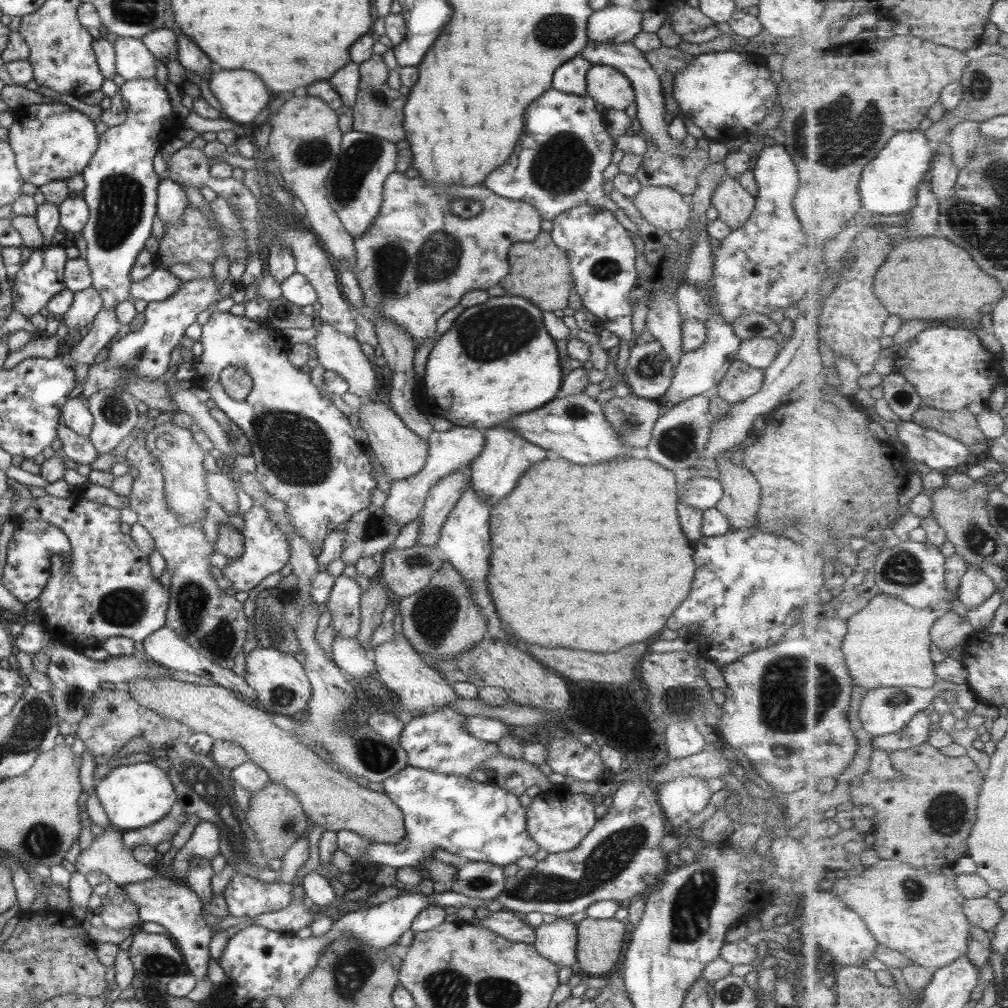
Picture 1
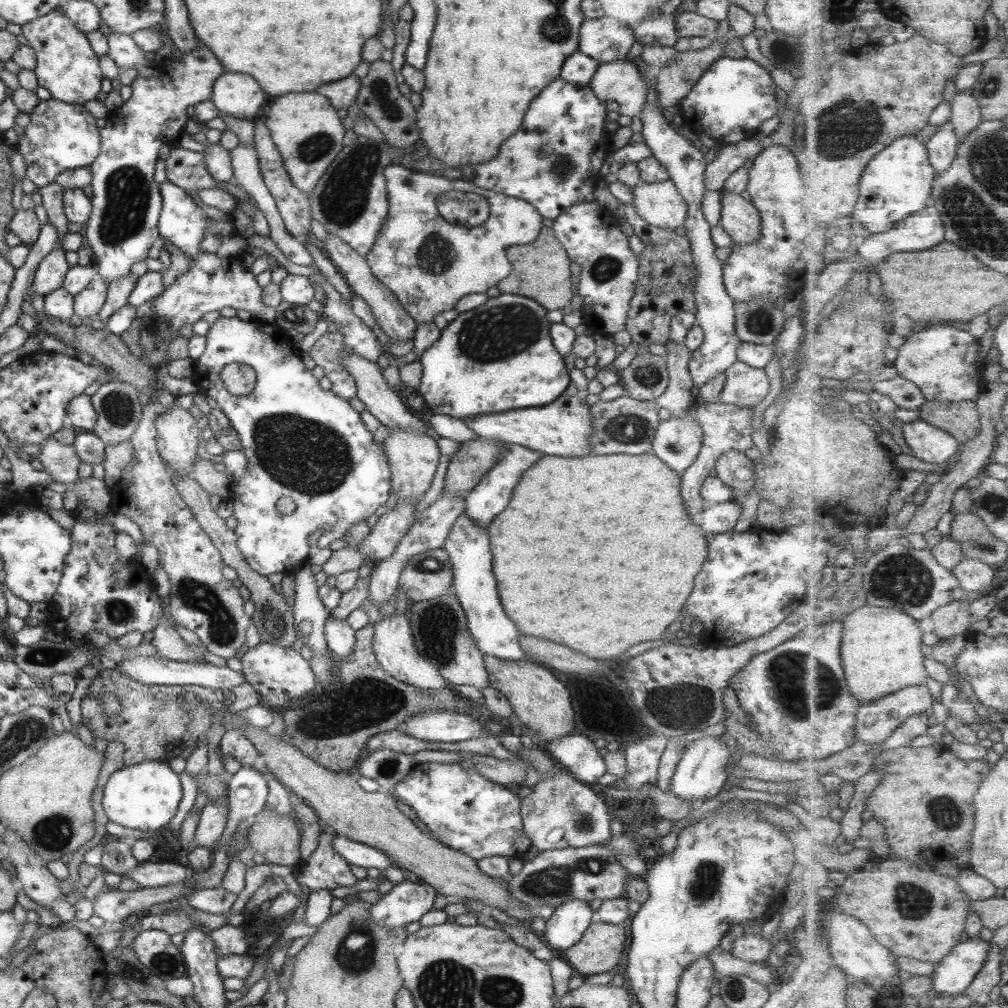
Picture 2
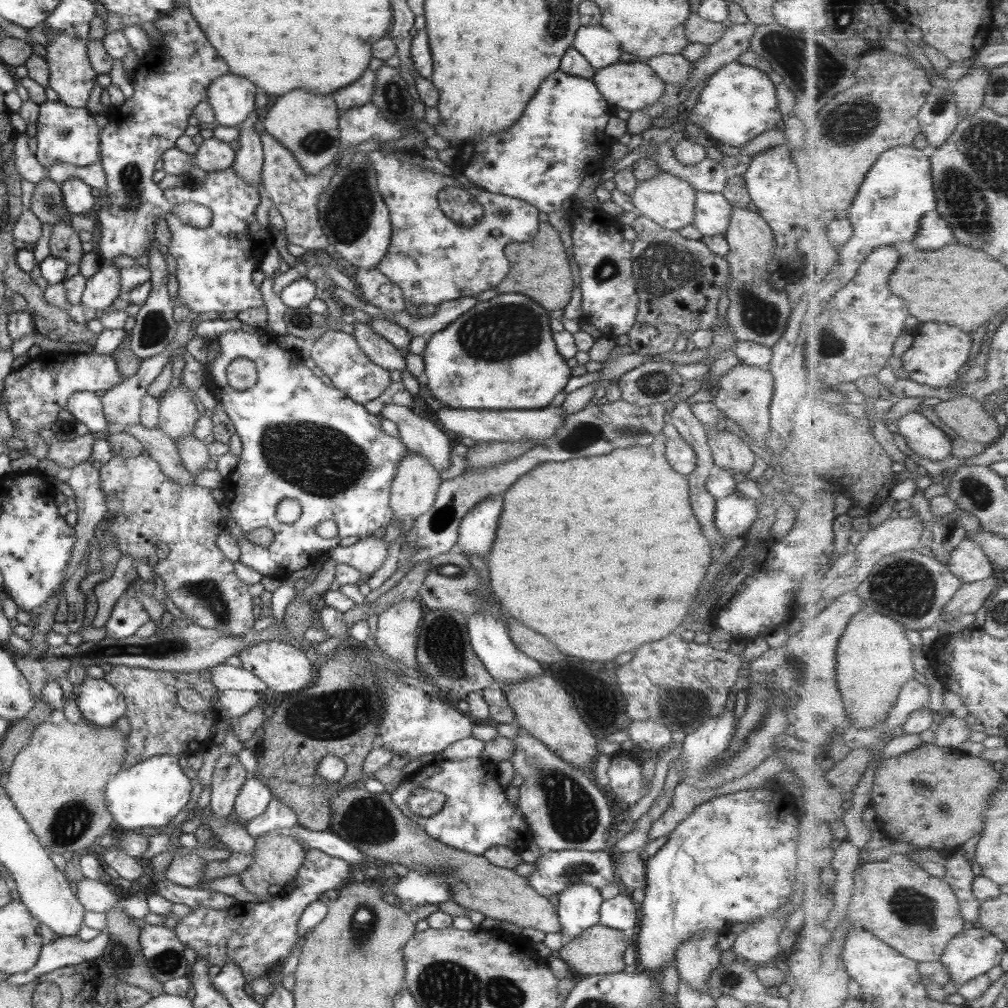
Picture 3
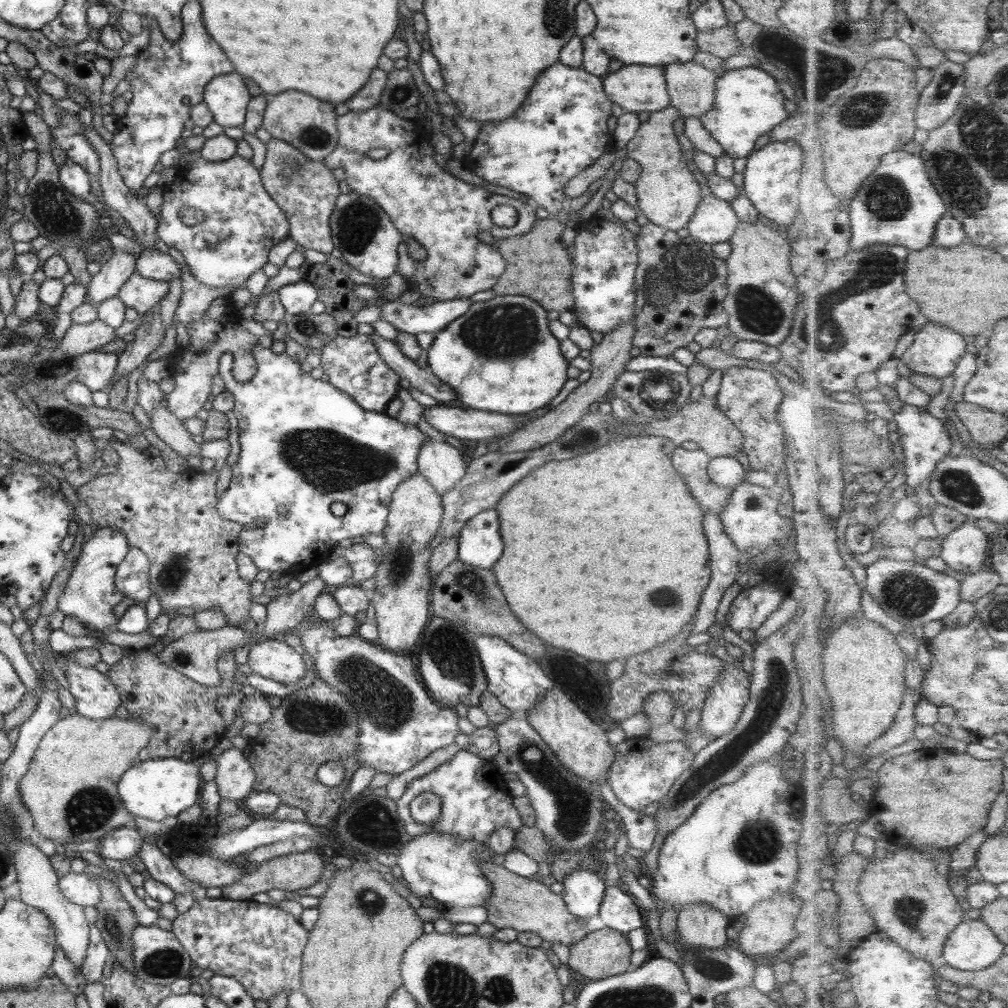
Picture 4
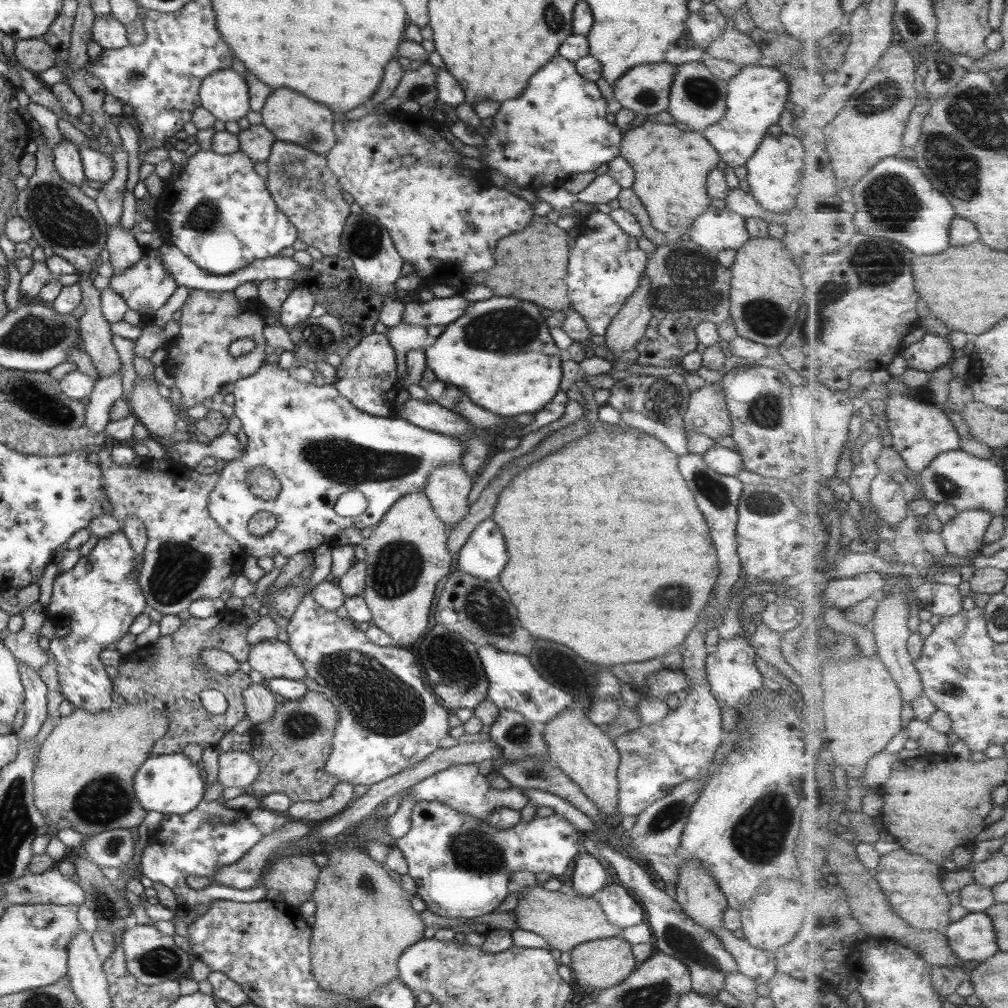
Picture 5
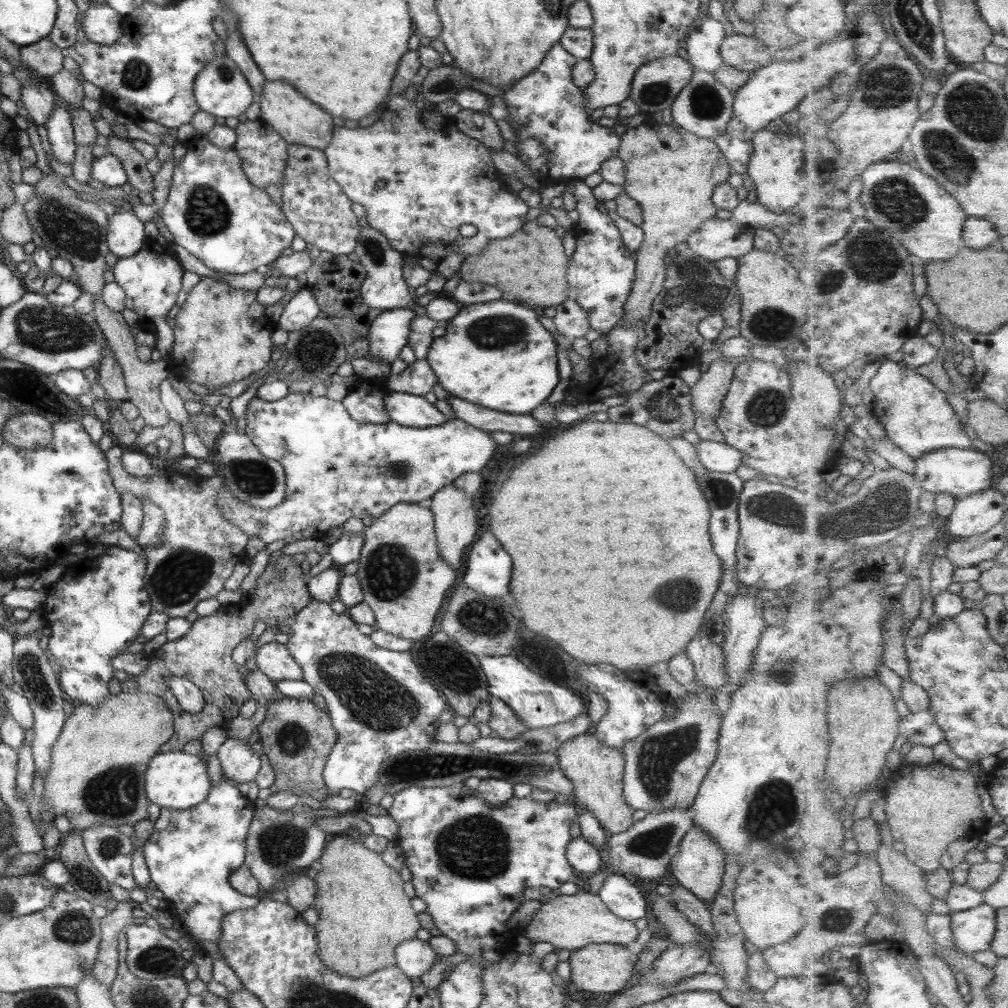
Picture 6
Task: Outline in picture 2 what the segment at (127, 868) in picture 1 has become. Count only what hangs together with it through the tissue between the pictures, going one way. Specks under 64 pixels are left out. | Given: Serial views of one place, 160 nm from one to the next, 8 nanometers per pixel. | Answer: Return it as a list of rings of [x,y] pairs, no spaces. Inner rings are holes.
[[[143,861],[142,863],[137,862],[130,871],[123,873],[121,877],[137,882],[139,889],[143,889],[176,884],[191,874],[191,869],[175,862],[151,863]]]

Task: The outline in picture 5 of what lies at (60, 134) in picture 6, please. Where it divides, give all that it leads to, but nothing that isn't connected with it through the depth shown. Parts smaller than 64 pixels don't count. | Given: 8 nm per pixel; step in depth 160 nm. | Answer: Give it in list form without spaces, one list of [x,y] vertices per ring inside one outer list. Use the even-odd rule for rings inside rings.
[[[63,139],[57,147],[51,149],[51,154],[53,154],[55,171],[57,171],[57,175],[62,180],[76,187],[86,180],[83,174],[79,152],[75,145]]]

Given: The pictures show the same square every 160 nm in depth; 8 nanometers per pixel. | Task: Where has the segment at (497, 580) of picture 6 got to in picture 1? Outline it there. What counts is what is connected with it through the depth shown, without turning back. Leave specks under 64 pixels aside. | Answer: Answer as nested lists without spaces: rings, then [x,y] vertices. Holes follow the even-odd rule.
[[[497,425],[482,430],[484,433],[484,446],[481,452],[468,463],[468,478],[474,493],[485,501],[489,506],[495,505],[495,502],[503,496],[507,496],[513,486],[517,484],[519,476],[536,462],[541,462],[550,457],[548,450],[543,450],[527,442],[522,436],[519,436],[513,429],[505,425]]]

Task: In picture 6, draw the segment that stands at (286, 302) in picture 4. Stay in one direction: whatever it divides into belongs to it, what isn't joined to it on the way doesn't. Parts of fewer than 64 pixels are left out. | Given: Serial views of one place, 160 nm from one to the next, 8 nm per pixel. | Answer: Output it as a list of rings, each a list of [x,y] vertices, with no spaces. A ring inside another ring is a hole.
[[[299,288],[283,305],[276,327],[293,332],[307,326],[319,314],[319,308],[314,296],[307,288]]]

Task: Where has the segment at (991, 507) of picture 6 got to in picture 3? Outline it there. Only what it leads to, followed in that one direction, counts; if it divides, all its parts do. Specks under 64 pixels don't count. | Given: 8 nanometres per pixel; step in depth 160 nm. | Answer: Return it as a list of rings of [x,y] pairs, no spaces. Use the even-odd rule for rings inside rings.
[[[969,535],[951,553],[947,566],[964,582],[977,582],[997,575],[995,564]]]

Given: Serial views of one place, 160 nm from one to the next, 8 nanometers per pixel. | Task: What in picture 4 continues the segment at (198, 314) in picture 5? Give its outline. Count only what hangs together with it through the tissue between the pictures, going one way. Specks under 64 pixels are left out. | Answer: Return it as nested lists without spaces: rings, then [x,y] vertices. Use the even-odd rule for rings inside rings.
[[[238,311],[223,313],[217,319],[211,319],[205,313],[186,327],[186,332],[190,336],[189,344],[183,349],[176,349],[179,365],[174,365],[172,359],[167,359],[168,372],[173,378],[174,387],[171,392],[163,396],[165,408],[168,408],[169,413],[179,421],[196,418],[197,412],[203,409],[203,402],[210,394],[211,378],[217,374],[218,360],[223,352],[232,354],[231,372],[237,382],[247,382],[256,373],[256,362],[250,353],[250,348],[257,343],[257,336],[241,329],[238,325],[240,319]]]

